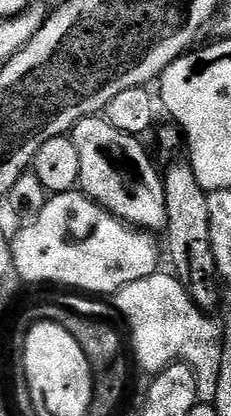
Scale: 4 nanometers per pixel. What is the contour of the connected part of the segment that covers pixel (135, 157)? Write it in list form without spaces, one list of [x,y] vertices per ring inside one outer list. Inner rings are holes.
[[[93,116],[78,120],[70,137],[74,148],[78,148],[78,186],[87,198],[93,198],[104,210],[137,230],[167,231],[164,179],[137,135],[114,128],[103,116]]]

